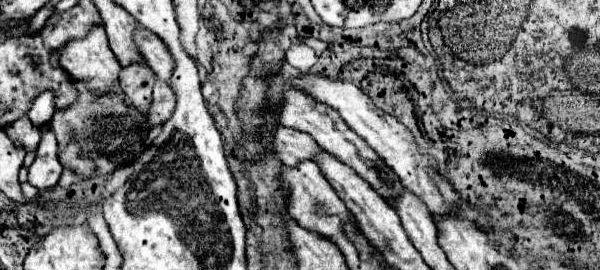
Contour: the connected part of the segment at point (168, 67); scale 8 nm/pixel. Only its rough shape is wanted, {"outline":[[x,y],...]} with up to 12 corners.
{"outline":[[137,27],[133,33],[143,61],[169,83],[173,59],[157,35]]}

